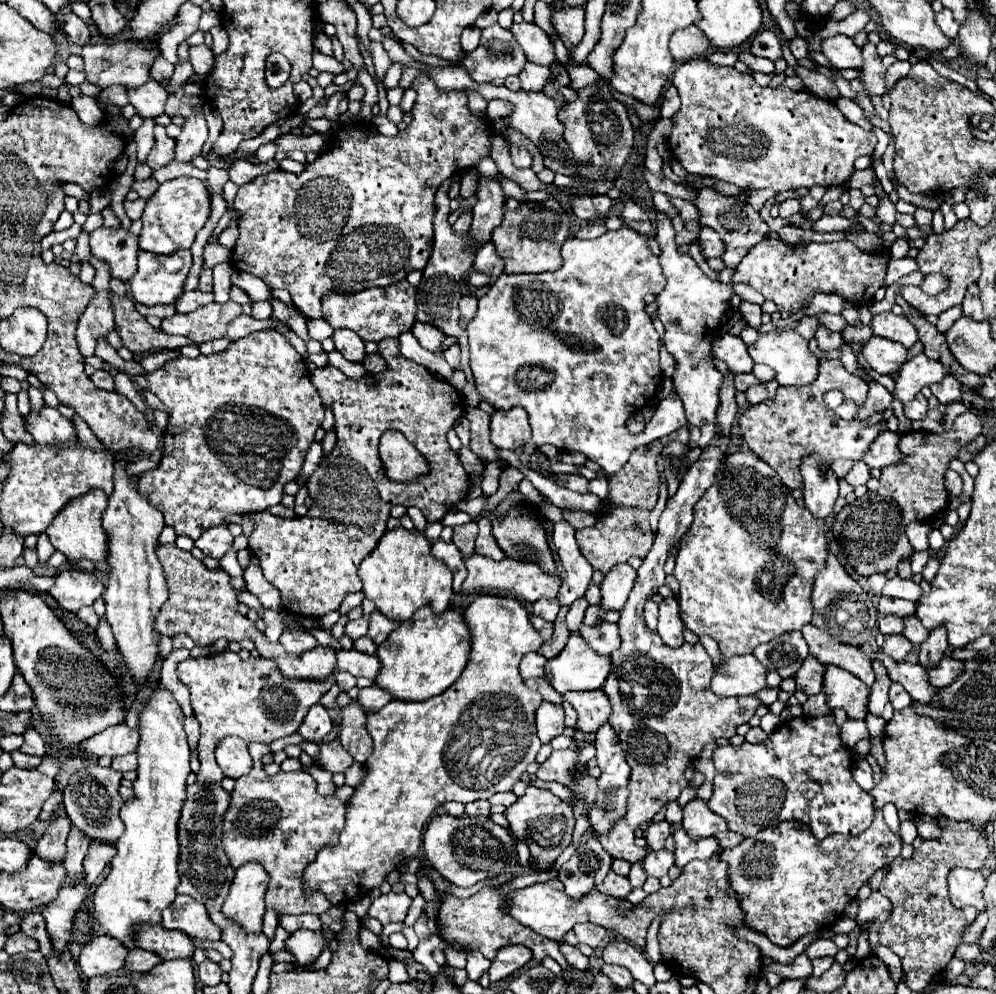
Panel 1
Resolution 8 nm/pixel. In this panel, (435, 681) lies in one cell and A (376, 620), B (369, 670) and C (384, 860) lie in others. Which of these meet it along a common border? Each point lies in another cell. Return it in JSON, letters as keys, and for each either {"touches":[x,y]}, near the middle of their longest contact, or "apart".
{"A":{"touches":[389,634]},"B":{"touches":[379,668]},"C":{"touches":[456,679]}}

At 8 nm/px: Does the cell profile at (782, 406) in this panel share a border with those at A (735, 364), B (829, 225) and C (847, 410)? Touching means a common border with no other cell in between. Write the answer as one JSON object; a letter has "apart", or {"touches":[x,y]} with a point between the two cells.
{"A":"apart","B":"apart","C":{"touches":[840,417]}}

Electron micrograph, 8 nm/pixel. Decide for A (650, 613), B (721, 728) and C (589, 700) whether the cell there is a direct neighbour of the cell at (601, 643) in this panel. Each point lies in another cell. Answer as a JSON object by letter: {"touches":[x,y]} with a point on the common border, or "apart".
{"A":"apart","B":{"touches":[620,638]},"C":"apart"}

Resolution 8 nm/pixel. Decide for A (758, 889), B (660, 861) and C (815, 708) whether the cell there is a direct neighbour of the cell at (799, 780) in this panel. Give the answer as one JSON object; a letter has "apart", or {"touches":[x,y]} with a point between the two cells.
{"A":{"touches":[813,829]},"B":"apart","C":{"touches":[816,716]}}

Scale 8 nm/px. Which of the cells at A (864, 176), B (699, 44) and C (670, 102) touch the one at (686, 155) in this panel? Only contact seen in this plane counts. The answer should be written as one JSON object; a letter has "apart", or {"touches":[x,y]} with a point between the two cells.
{"A":{"touches":[849,177]},"B":{"touches":[690,59]},"C":{"touches":[679,97]}}

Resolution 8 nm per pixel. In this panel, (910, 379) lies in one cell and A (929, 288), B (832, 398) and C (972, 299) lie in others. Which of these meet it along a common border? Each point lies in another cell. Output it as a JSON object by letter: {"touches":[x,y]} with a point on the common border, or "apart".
{"A":"apart","B":"apart","C":"apart"}

